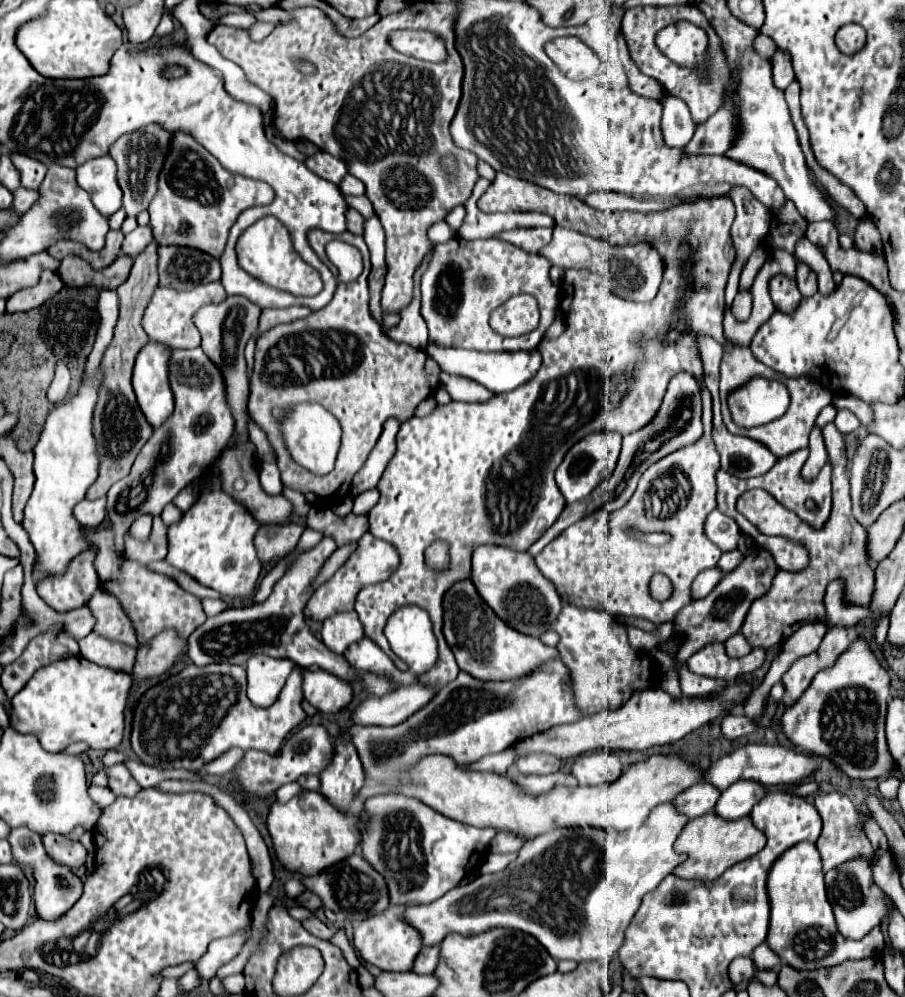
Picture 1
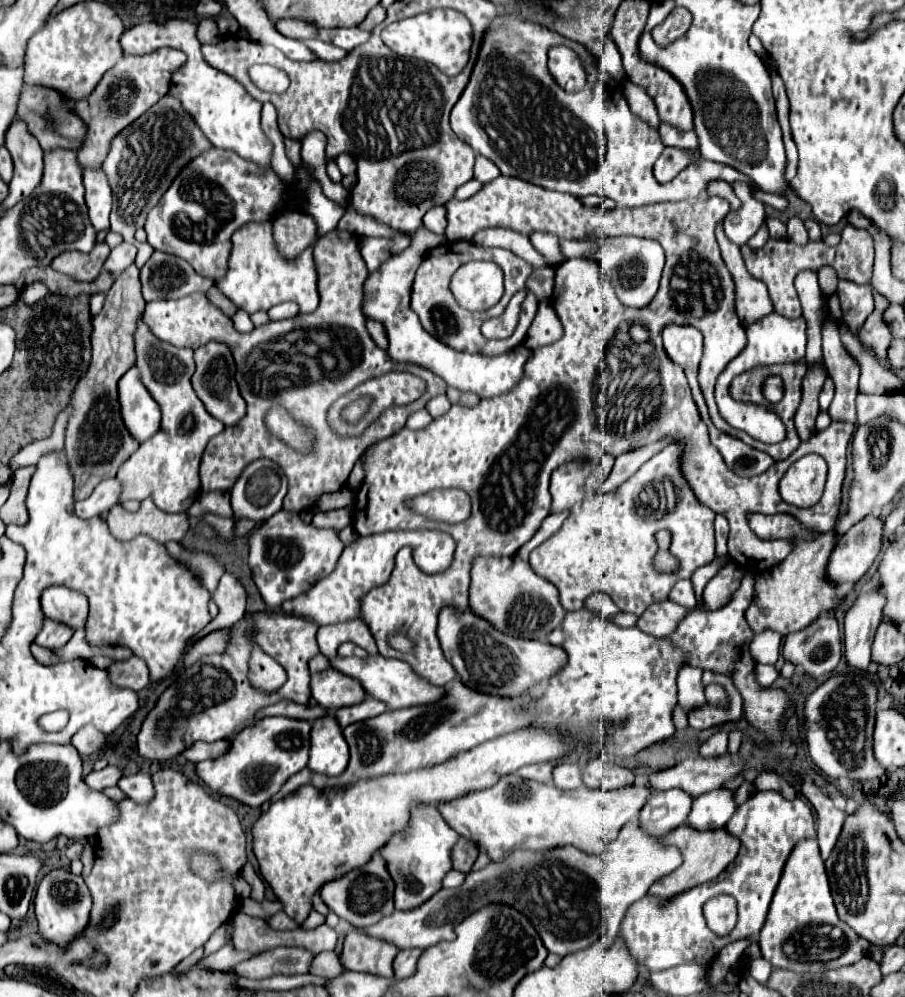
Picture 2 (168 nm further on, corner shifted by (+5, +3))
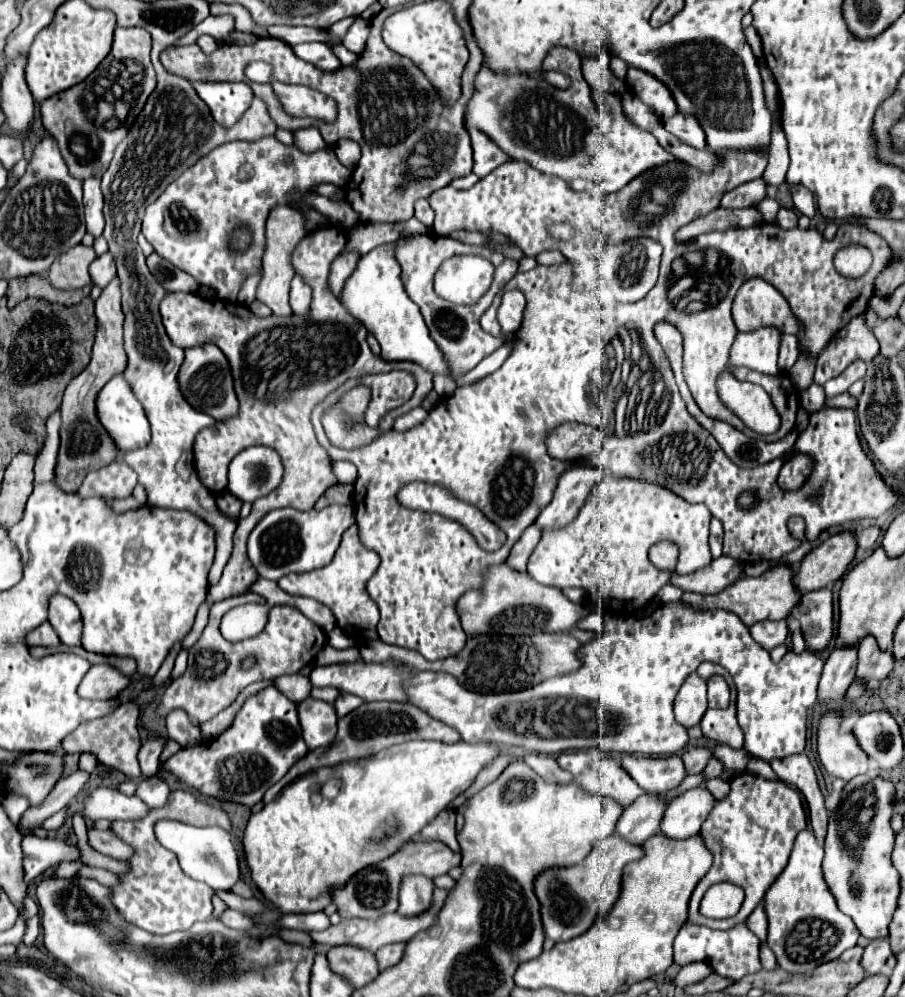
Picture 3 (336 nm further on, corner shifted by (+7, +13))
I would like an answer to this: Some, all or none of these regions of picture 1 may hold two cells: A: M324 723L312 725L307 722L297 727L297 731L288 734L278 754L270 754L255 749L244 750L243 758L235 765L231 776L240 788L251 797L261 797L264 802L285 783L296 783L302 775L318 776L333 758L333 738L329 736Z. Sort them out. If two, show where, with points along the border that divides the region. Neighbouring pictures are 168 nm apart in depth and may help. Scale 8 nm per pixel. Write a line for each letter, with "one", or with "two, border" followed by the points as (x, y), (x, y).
A: one

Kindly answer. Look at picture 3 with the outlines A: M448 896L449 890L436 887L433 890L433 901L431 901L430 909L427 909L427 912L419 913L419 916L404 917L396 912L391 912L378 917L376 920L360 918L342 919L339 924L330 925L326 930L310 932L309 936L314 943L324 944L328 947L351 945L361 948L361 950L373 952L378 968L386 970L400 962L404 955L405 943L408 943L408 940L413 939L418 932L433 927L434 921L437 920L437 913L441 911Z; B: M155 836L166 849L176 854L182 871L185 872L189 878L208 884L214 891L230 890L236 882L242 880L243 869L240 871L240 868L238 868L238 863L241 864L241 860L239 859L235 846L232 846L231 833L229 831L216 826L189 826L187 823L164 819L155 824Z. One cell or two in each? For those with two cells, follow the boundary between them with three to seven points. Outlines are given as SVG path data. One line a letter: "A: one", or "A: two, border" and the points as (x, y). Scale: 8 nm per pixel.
A: two, border (404, 943), (388, 943), (382, 945), (374, 953)
B: one

